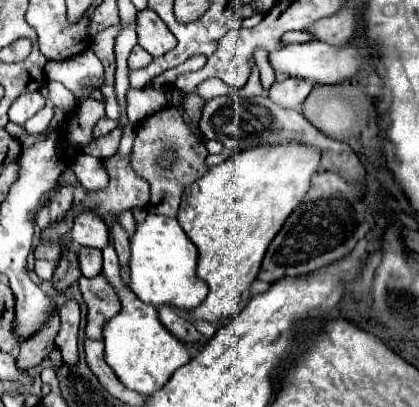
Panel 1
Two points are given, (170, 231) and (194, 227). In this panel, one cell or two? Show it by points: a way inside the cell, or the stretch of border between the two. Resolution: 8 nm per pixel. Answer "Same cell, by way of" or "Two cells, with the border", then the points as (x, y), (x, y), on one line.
Two cells, with the border (176, 217), (186, 236), (190, 238), (192, 244), (198, 249), (197, 279), (208, 285), (206, 299), (197, 308), (194, 308)

